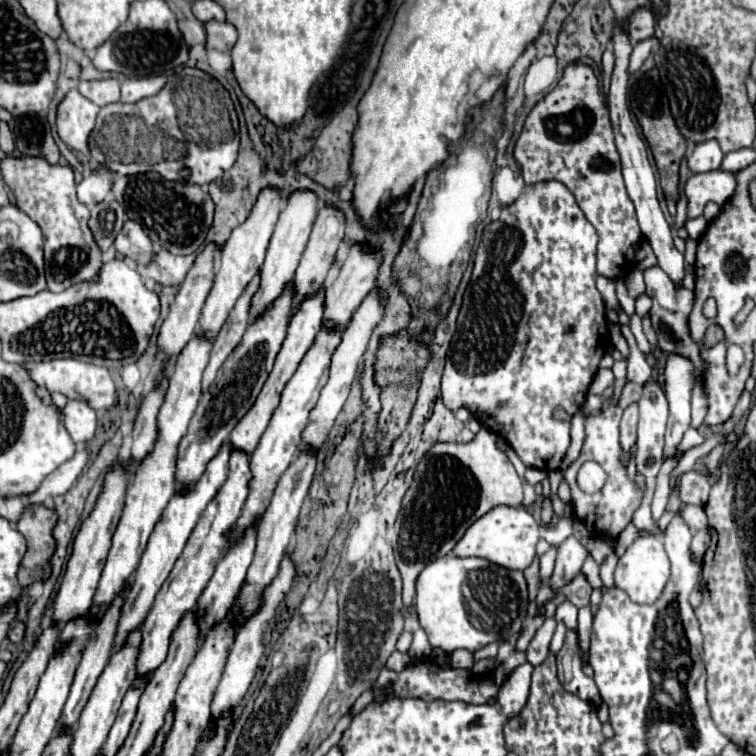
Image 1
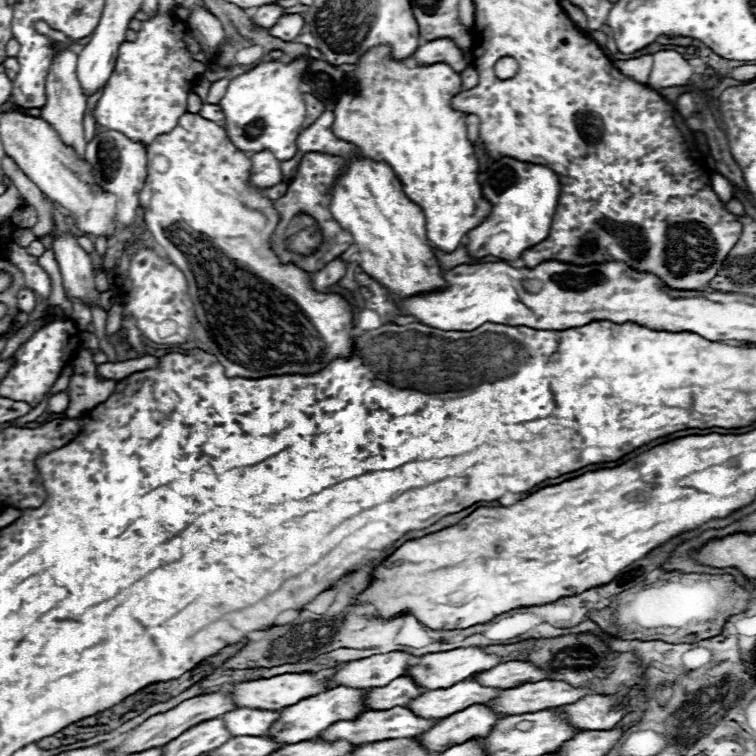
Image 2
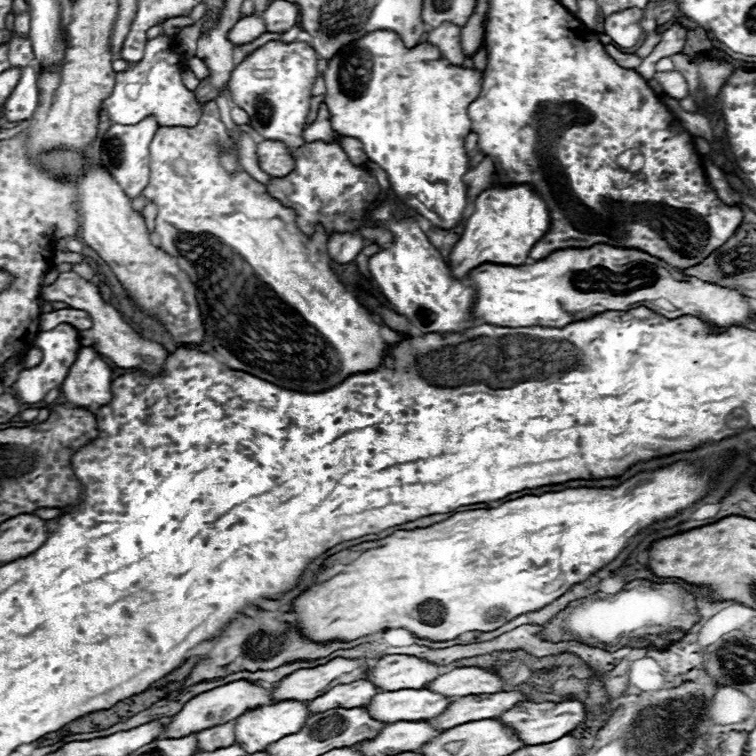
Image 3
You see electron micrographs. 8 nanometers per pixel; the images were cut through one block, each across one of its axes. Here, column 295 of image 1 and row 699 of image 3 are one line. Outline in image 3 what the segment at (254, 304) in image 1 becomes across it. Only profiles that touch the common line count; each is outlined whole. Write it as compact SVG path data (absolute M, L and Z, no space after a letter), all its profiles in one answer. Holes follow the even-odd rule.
M236 680L236 682L230 682L230 684L218 686L218 688L210 690L210 692L204 692L204 694L192 698L190 702L186 702L184 708L176 716L170 718L166 736L162 736L162 738L182 738L182 736L186 736L190 732L200 732L204 728L212 728L216 724L224 724L228 720L234 720L236 716L244 714L246 710L268 706L272 702L272 690L274 688L264 688L264 686L256 684L256 682Z

